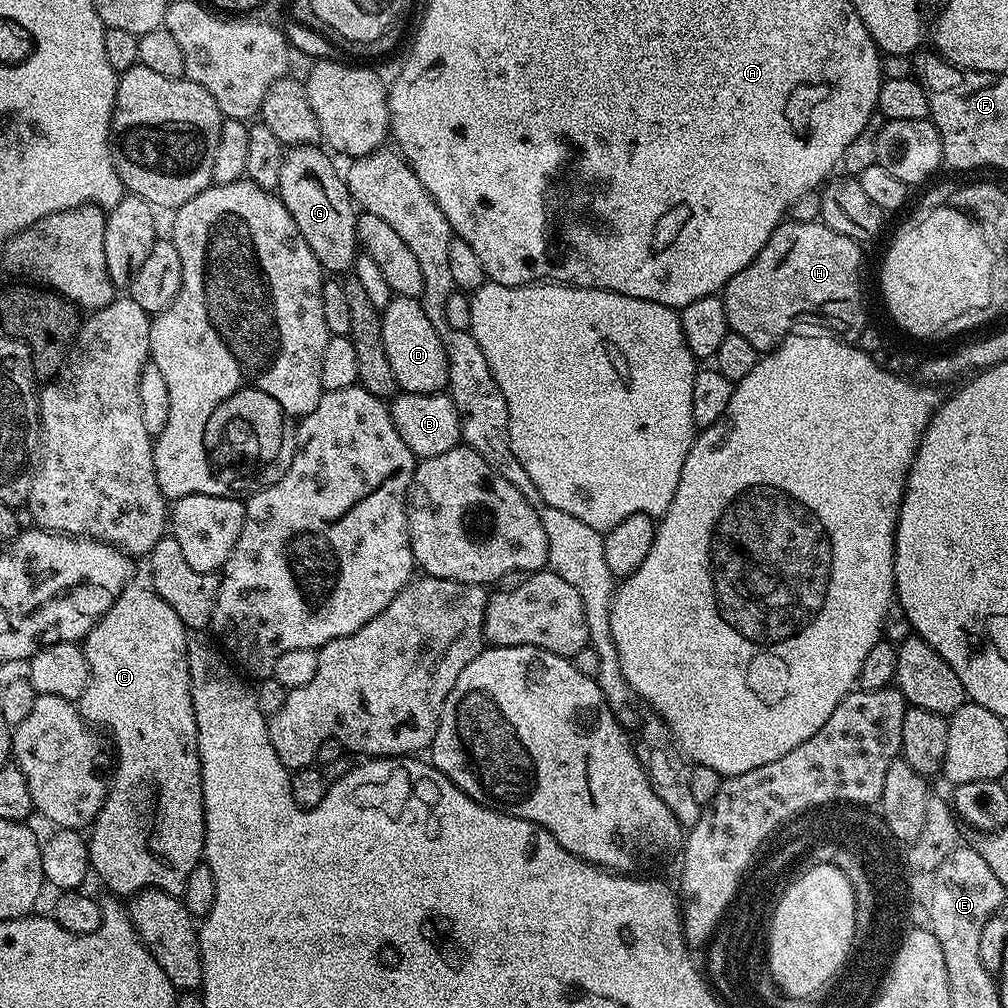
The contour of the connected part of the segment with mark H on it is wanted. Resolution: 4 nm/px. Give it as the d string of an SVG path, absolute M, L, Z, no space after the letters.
M785 219L774 234L770 234L766 246L758 250L756 257L724 285L722 299L729 329L742 334L742 338L746 338L758 354L767 354L780 345L785 336L793 331L792 323L799 316L817 316L825 320L837 337L858 338L869 323L864 313L864 296L860 293L860 248L857 241L830 230L820 220L798 222Z

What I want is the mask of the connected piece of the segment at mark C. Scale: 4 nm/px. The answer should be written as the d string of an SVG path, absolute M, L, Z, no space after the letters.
M137 582L129 583L128 587L118 594L114 606L99 622L88 631L82 647L84 657L88 663L88 685L80 696L78 707L81 716L89 724L97 729L103 730L113 740L119 741L120 745L120 772L117 776L116 787L108 785L108 797L104 799L104 804L100 808L100 813L90 825L90 833L86 843L88 845L88 858L93 858L96 868L99 869L95 876L97 881L101 881L112 893L120 898L131 898L137 892L143 892L146 888L158 888L162 892L169 892L171 896L180 896L186 886L186 878L190 870L194 870L196 864L201 863L204 855L204 795L202 794L202 766L200 765L200 755L198 754L198 726L194 718L194 702L190 694L190 670L188 669L188 638L189 629L184 627L182 618L162 602L162 598L151 586L144 588Z

